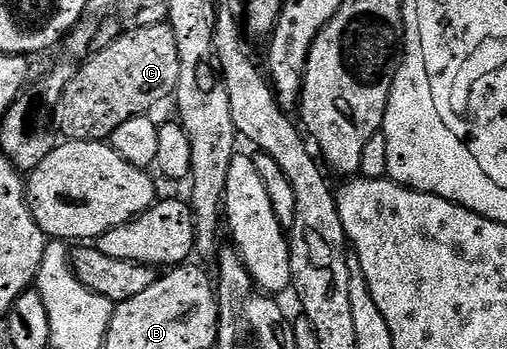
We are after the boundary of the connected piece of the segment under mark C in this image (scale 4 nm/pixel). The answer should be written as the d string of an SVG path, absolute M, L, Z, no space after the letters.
M167 22L160 24L159 26L143 26L138 28L136 26L130 27L131 30L122 31L121 35L116 40L112 40L110 44L98 47L97 53L86 62L85 65L78 67L73 77L70 78L70 82L67 89L67 99L69 101L65 104L65 117L61 120L60 131L64 133L70 140L99 140L102 142L108 141L115 134L115 130L119 130L119 126L123 126L123 122L131 122L131 118L136 116L150 115L154 110L153 107L156 104L161 104L165 99L172 97L177 90L177 83L179 82L179 46L175 46L175 34L173 28Z

